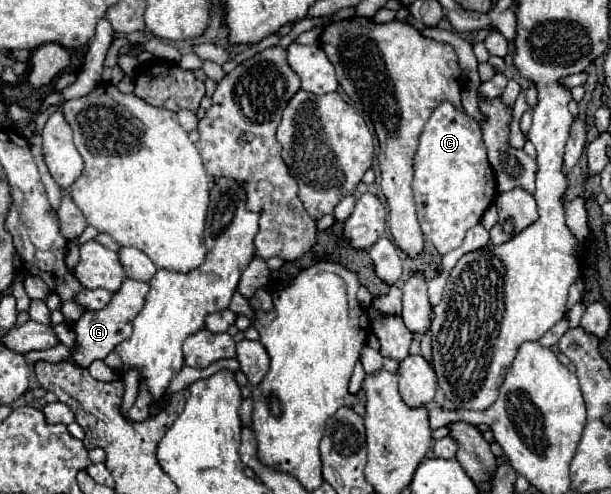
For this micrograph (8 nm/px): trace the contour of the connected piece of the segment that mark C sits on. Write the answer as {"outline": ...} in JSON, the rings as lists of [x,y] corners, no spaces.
{"outline":[[[441,103],[425,123],[415,155],[413,193],[421,229],[441,255],[461,245],[465,233],[481,221],[485,209],[495,199],[497,185],[487,161],[481,127],[449,103]]]}

